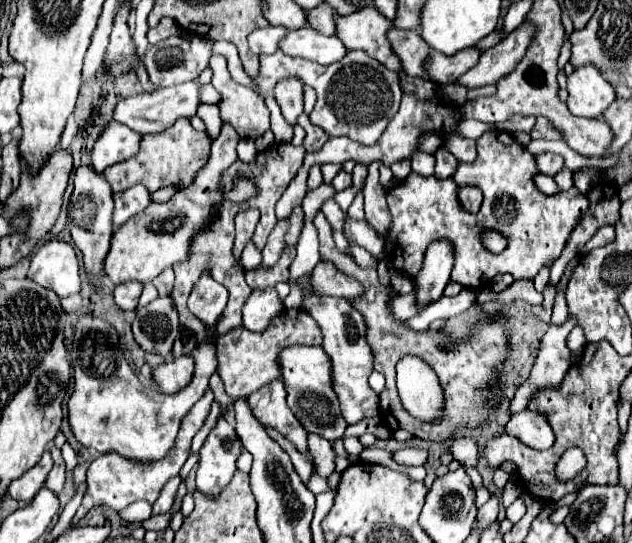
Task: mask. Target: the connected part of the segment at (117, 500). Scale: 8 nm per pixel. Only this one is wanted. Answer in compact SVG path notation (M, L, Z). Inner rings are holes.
M208 388L208 392L204 392L204 396L194 404L194 408L188 412L188 416L184 416L184 424L180 426L180 432L176 436L176 444L174 444L172 452L168 452L170 458L166 456L164 458L166 462L164 460L158 460L162 464L158 464L158 462L154 462L154 464L134 464L130 460L124 460L122 456L118 456L114 452L112 454L98 456L90 464L90 468L88 468L88 490L86 490L86 494L82 498L78 512L76 512L71 521L71 527L77 526L79 521L84 517L84 514L88 510L96 508L96 506L108 506L108 508L112 508L116 512L122 512L126 506L130 506L132 502L138 502L138 500L148 500L150 504L154 504L154 500L156 500L162 484L166 484L166 478L176 476L180 472L180 468L184 466L184 462L186 462L186 458L190 454L190 442L192 442L194 434L202 428L208 412L210 412L212 400L214 400L214 394Z

